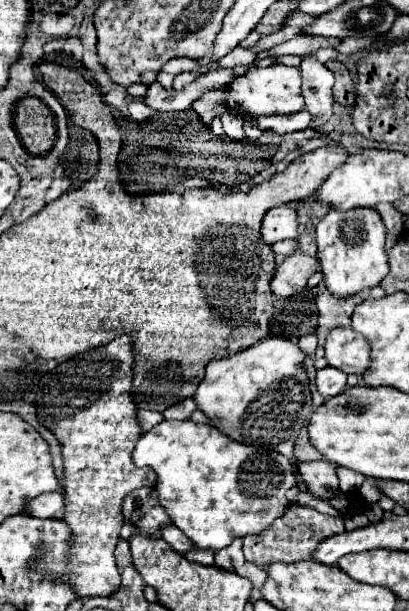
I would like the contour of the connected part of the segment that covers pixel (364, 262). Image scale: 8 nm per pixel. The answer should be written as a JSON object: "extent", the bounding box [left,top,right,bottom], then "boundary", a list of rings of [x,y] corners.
{"extent":[316,207,388,297],"boundary":[[[356,207],[348,211],[330,209],[316,225],[318,259],[328,291],[336,297],[350,297],[366,287],[378,285],[388,273],[388,257],[384,251],[386,227],[380,213],[372,207]]]}

